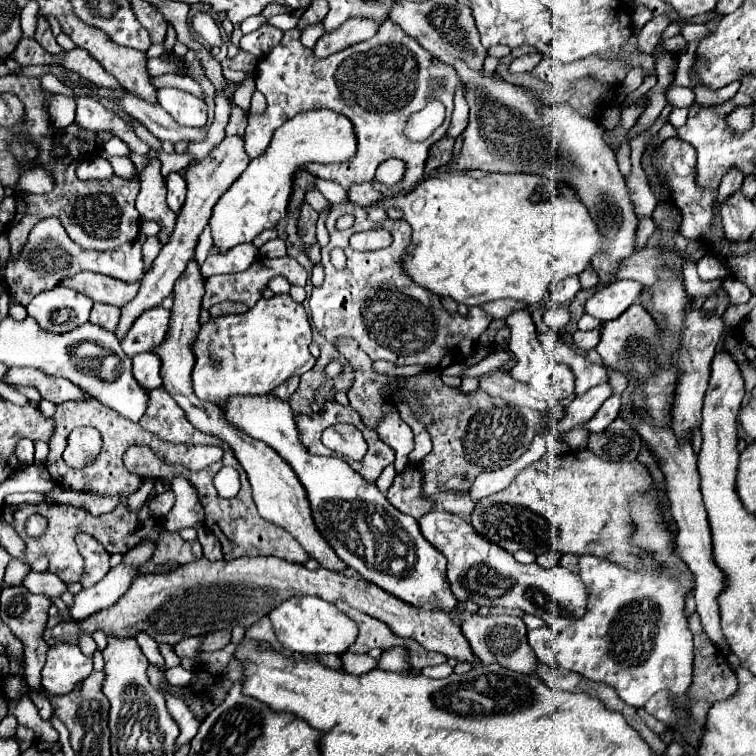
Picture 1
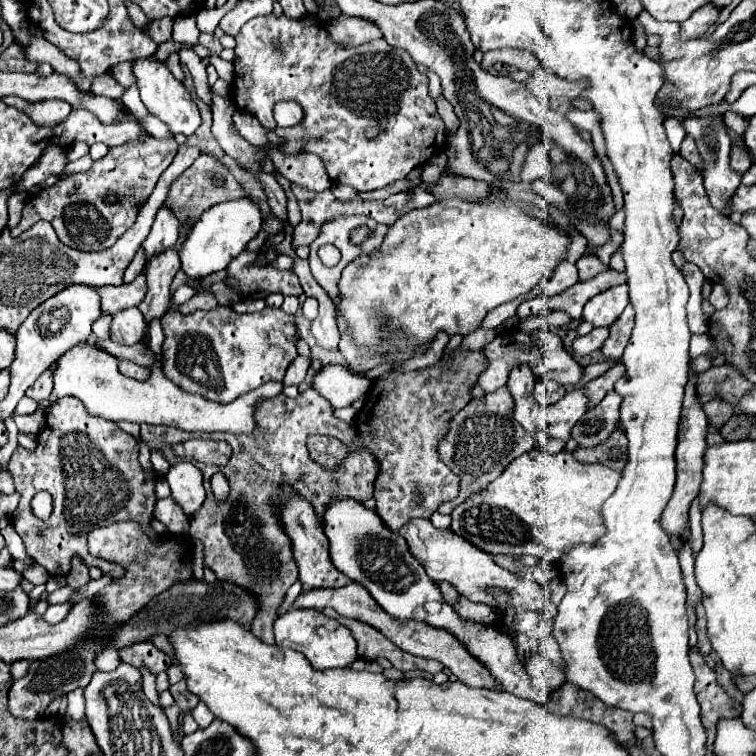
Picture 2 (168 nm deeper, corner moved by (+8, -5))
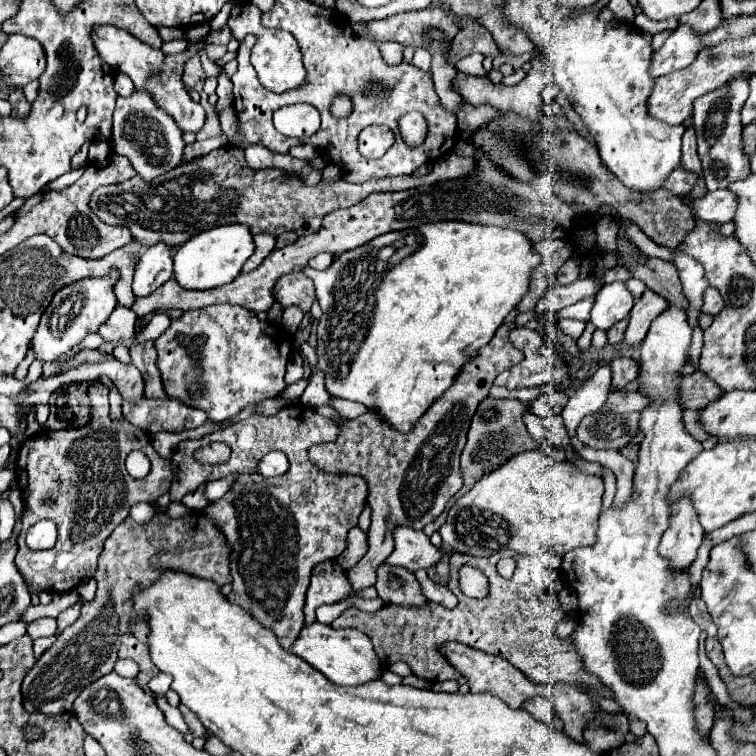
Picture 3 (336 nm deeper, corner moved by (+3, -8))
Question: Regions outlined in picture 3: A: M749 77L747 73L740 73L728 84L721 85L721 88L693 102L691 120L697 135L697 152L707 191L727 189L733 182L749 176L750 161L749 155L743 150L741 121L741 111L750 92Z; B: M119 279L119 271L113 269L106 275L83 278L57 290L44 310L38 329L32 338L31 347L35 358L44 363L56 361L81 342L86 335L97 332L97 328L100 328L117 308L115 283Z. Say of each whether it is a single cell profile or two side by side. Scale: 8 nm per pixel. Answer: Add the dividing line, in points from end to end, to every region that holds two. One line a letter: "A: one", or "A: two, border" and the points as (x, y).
A: one
B: one

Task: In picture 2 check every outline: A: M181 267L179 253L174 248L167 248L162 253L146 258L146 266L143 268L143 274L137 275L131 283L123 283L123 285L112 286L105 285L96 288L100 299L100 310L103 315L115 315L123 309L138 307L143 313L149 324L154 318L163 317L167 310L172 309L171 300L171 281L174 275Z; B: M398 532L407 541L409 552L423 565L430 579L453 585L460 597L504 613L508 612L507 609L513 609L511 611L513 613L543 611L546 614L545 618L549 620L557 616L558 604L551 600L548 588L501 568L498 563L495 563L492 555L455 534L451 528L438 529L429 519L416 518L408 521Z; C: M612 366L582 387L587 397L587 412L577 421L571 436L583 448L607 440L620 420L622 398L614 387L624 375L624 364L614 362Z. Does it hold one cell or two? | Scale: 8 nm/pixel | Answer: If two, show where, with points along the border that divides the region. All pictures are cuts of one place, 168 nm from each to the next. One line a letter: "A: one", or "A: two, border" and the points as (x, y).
A: two, border (143, 273), (146, 292), (138, 306)
B: one
C: two, border (614, 390), (611, 390), (596, 405), (587, 410)

